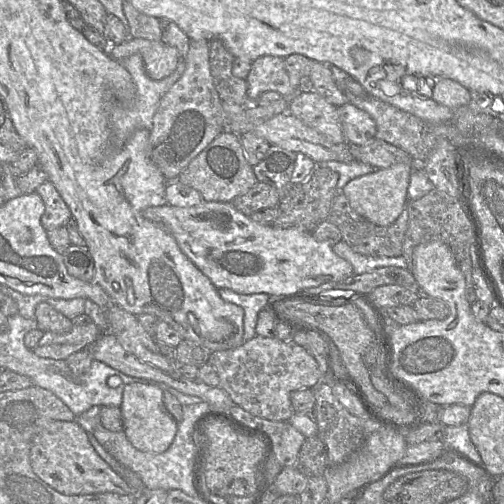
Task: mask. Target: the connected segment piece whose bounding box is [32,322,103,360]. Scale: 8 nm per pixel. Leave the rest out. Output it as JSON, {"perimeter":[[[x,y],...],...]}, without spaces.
{"perimeter":[[[94,322],[73,325],[69,332],[62,334],[47,331],[32,352],[42,358],[66,360],[71,354],[92,346],[102,333]]]}

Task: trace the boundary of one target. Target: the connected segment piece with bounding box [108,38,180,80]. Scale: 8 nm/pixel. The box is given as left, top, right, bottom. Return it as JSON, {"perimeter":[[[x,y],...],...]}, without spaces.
{"perimeter":[[[128,38],[119,45],[111,45],[108,54],[120,61],[133,54],[140,54],[146,74],[152,80],[160,80],[170,75],[178,65],[180,54],[177,48],[163,41]]]}

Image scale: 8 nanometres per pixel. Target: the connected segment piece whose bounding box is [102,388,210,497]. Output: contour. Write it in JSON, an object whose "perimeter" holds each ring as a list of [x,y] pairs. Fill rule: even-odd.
{"perimeter":[[[168,388],[183,406],[183,418],[178,423],[177,433],[172,445],[163,453],[153,454],[137,450],[128,440],[124,431],[105,432],[102,436],[106,442],[104,448],[122,466],[135,472],[141,478],[147,489],[163,489],[165,491],[181,490],[189,496],[196,497],[192,485],[192,466],[195,453],[192,428],[196,419],[204,413],[210,406],[202,401],[200,397],[184,394],[176,389]]]}

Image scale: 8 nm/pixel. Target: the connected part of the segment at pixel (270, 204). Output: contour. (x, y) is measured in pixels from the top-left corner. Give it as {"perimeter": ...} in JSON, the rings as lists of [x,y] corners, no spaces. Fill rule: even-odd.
{"perimeter":[[[258,182],[246,194],[237,197],[231,204],[246,216],[267,208],[276,208],[281,201],[281,193],[273,186]]]}

